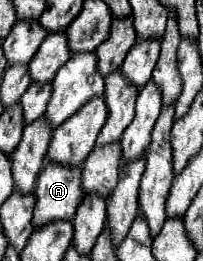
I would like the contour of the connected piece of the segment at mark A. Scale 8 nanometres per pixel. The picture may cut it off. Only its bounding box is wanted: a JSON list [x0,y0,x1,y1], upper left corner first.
[32,164,84,228]

